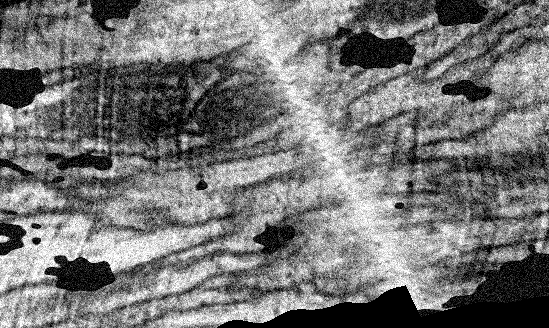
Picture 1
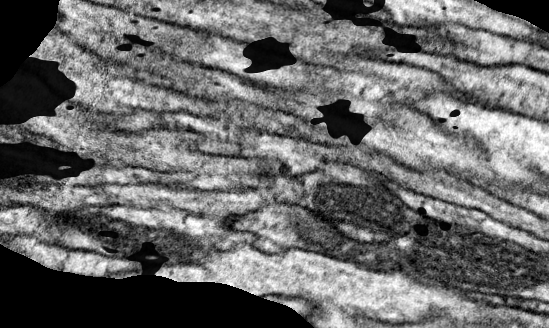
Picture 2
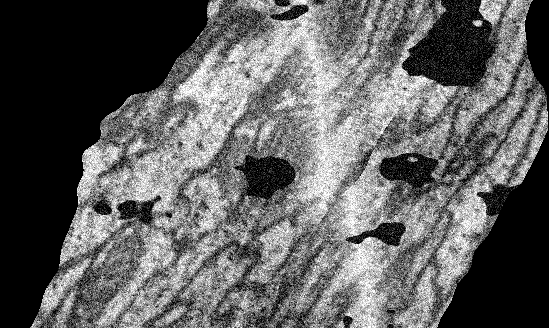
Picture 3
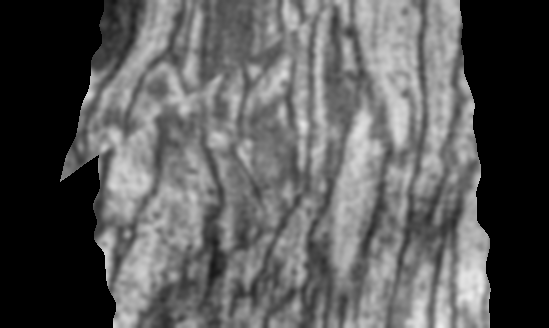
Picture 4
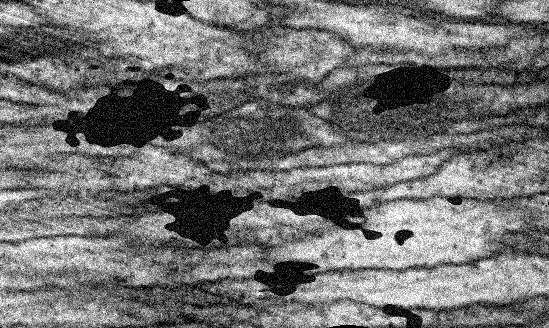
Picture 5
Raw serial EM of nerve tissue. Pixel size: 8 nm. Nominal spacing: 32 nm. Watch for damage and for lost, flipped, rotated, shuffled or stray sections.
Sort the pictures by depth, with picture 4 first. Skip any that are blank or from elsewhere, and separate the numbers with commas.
4, 5, 2, 3, 1

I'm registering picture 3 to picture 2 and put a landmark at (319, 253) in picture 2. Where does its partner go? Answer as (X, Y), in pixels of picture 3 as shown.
(224, 146)

